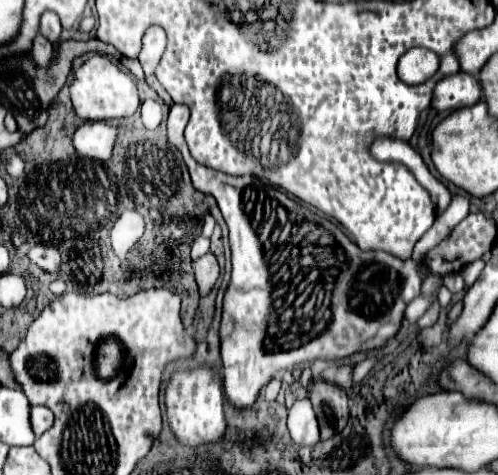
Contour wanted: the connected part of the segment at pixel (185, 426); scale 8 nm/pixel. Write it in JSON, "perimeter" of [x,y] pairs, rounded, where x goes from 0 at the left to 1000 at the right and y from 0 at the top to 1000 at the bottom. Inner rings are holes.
{"perimeter":[[[390,779],[349,787],[337,821],[333,821],[333,855],[337,855],[337,888],[361,935],[398,943],[402,935],[434,931],[454,901],[450,863],[446,863],[446,817],[430,779]]]}

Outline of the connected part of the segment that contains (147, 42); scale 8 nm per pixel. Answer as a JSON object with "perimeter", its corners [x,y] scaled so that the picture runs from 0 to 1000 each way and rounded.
{"perimeter":[[[301,55],[285,80],[285,105],[277,114],[277,126],[293,152],[293,160],[301,160],[313,143],[313,135],[321,131],[325,114],[333,101],[333,67],[321,55]]]}

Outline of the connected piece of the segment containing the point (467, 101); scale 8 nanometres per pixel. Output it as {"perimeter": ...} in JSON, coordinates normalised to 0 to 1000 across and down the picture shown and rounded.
{"perimeter":[[[920,152],[912,160],[888,164],[867,202],[867,227],[888,232],[920,232],[956,219],[968,206],[968,181],[956,160]]]}

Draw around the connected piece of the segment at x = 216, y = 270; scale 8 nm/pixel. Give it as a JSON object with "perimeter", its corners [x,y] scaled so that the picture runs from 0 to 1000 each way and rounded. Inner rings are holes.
{"perimeter":[[[418,531],[414,539],[398,543],[390,552],[390,573],[394,573],[394,594],[398,594],[402,627],[410,627],[414,619],[422,619],[422,611],[430,606],[438,581],[442,581],[442,560],[434,552],[434,539],[426,531]]]}

